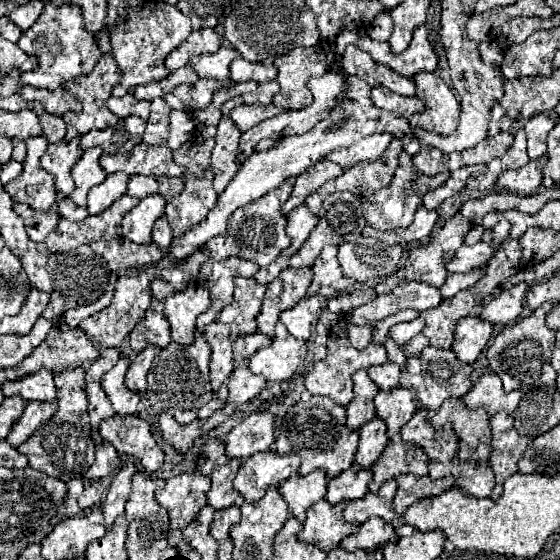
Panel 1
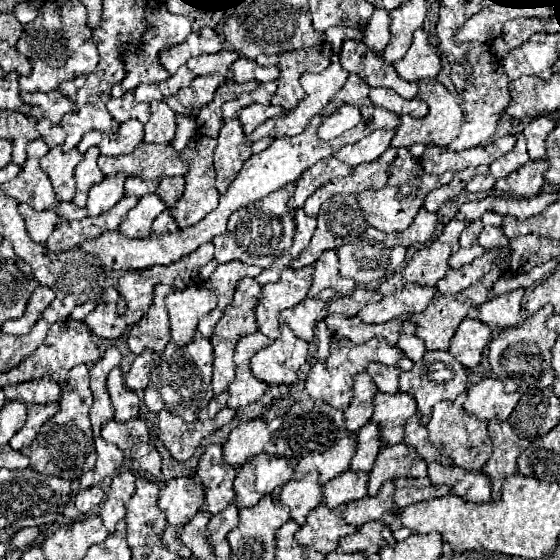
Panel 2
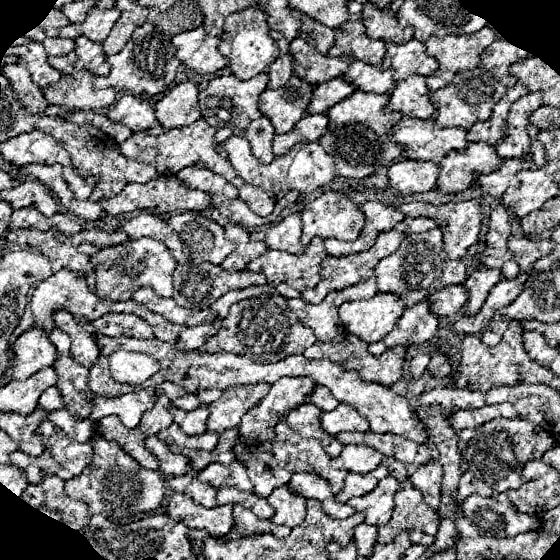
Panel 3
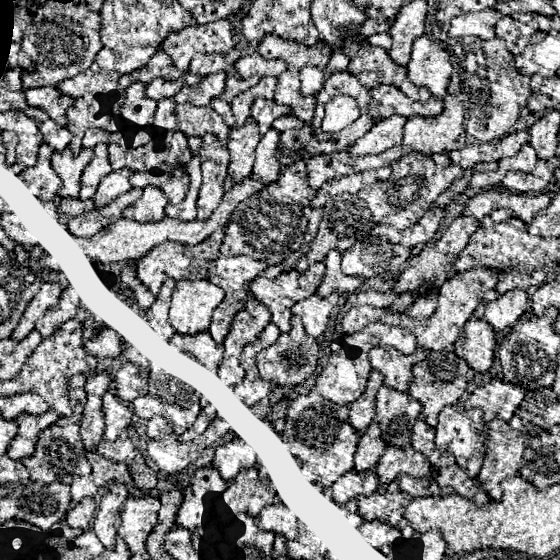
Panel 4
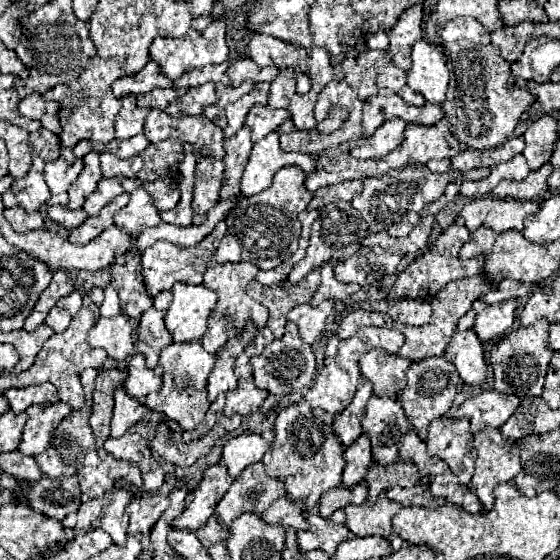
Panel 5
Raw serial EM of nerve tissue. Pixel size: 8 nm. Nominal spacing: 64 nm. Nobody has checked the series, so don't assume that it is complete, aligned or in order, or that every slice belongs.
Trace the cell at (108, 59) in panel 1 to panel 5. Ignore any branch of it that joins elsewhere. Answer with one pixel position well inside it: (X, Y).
(128, 20)

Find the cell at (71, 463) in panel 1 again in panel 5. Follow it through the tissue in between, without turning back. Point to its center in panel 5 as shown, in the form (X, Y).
(72, 447)

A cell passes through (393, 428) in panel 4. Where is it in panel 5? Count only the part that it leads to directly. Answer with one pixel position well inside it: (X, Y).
(385, 422)

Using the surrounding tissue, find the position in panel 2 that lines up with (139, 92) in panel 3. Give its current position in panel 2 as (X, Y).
(509, 332)

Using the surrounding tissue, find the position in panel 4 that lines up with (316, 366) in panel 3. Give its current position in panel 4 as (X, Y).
(203, 233)

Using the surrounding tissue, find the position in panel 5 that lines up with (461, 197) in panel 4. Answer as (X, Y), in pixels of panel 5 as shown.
(453, 204)

